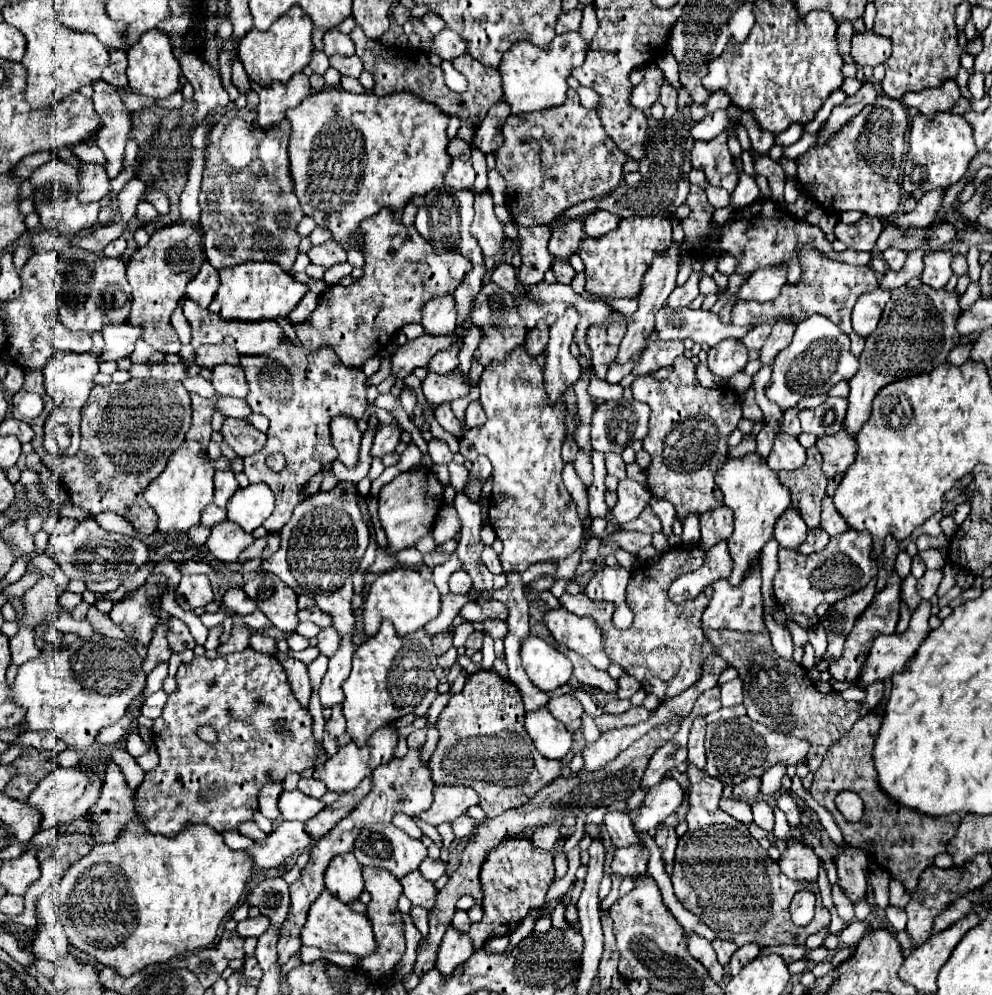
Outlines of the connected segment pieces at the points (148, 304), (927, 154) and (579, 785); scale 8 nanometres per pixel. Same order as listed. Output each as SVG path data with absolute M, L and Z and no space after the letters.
M178 222L172 228L164 228L152 234L148 246L138 248L126 268L126 280L132 286L132 308L128 324L136 324L144 330L142 338L152 346L164 346L164 354L178 354L182 344L170 324L170 316L178 306L178 300L186 292L186 284L198 274L204 254L200 250L200 236L188 222Z
M940 112L934 118L926 118L924 114L918 114L918 116L914 116L912 128L910 128L910 150L908 150L908 158L904 164L902 188L908 194L912 194L916 190L928 192L934 188L948 188L948 186L956 184L966 174L968 164L974 156L976 156L976 144L972 138L972 126L962 116L956 116L952 112Z
M676 720L676 724L662 724L660 728L652 728L646 736L642 736L640 740L636 740L628 750L620 752L618 758L614 758L610 764L606 764L602 770L594 772L594 774L588 774L588 772L578 772L578 776L568 776L568 778L556 778L552 784L544 786L528 804L524 804L522 808L516 808L516 810L506 810L502 812L500 816L496 818L488 818L484 824L480 824L476 830L474 830L474 838L466 844L464 852L462 852L462 862L458 866L458 870L450 876L448 884L440 890L438 894L438 902L434 906L434 910L430 912L428 916L428 936L426 940L422 940L420 948L418 948L418 960L416 960L416 966L414 966L414 972L418 976L426 974L428 970L434 968L436 964L436 954L438 954L438 946L440 946L440 940L444 936L444 932L448 930L450 922L452 922L452 916L456 912L456 902L462 898L462 896L472 896L476 900L476 904L482 902L482 886L478 882L478 874L480 874L480 868L482 868L482 862L484 862L484 856L488 854L488 848L500 844L502 840L506 838L514 838L514 836L530 836L536 828L540 826L548 826L548 824L560 824L570 812L570 808L574 808L576 812L578 810L584 810L586 814L598 806L610 806L614 802L624 802L628 796L632 796L632 792L638 790L640 786L640 780L642 780L642 774L646 770L646 764L650 760L650 756L660 748L664 746L668 740L674 738L674 734L678 732L680 728L680 720Z

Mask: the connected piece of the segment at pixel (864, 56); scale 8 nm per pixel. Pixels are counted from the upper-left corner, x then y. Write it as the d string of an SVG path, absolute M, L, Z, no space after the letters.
M864 32L864 34L852 36L850 56L858 68L880 66L888 60L890 52L892 52L890 40L874 34L874 32Z

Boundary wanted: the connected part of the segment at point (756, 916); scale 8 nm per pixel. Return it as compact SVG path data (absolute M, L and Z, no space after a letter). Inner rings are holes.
M688 764L688 778L690 778L690 810L686 816L688 830L678 840L676 848L676 860L674 860L674 872L672 872L672 884L674 894L684 904L686 910L696 914L710 930L716 932L720 940L734 942L736 946L754 942L758 946L774 946L774 944L804 944L810 934L820 932L822 928L828 928L830 924L830 912L820 904L820 890L816 882L794 882L786 878L786 874L780 872L778 864L770 856L762 856L762 846L758 840L748 836L748 828L744 824L732 824L732 816L728 816L724 810L720 810L718 802L722 798L722 784L720 780L710 778L704 770L698 770L696 766ZM800 890L812 890L818 898L816 904L816 916L808 926L794 926L790 920L790 900L794 892Z

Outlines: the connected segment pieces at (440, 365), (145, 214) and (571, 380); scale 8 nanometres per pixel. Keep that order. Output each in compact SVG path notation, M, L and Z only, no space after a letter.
M458 340L452 348L446 348L444 352L438 352L438 354L430 360L428 370L430 370L430 372L436 372L436 374L446 374L446 372L454 370L456 364L458 364L458 360L456 360L458 352L460 352L460 340Z
M140 202L140 204L138 204L136 218L144 220L144 222L150 222L150 220L154 220L156 216L158 216L158 212L156 212L156 208L154 208L150 202Z
M568 308L566 314L550 328L550 340L544 348L544 378L550 404L556 404L556 400L566 404L566 388L574 386L582 376L578 360L570 354L570 344L574 340L578 320L578 312Z

